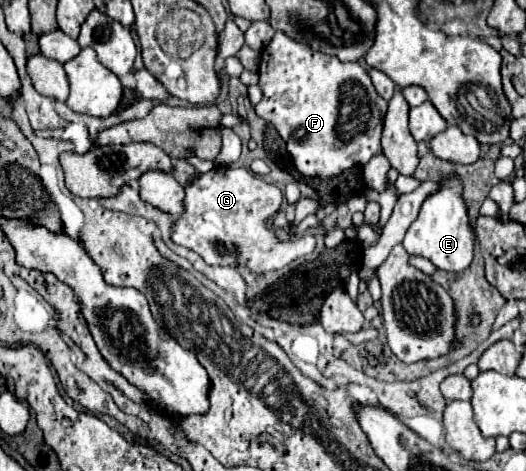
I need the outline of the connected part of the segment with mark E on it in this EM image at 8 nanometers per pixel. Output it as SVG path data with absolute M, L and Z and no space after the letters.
M457 175L439 179L439 189L431 193L419 211L419 217L407 229L403 247L419 257L429 259L437 269L449 273L461 273L471 265L473 259L473 231L469 225L467 205L463 201L463 181Z

